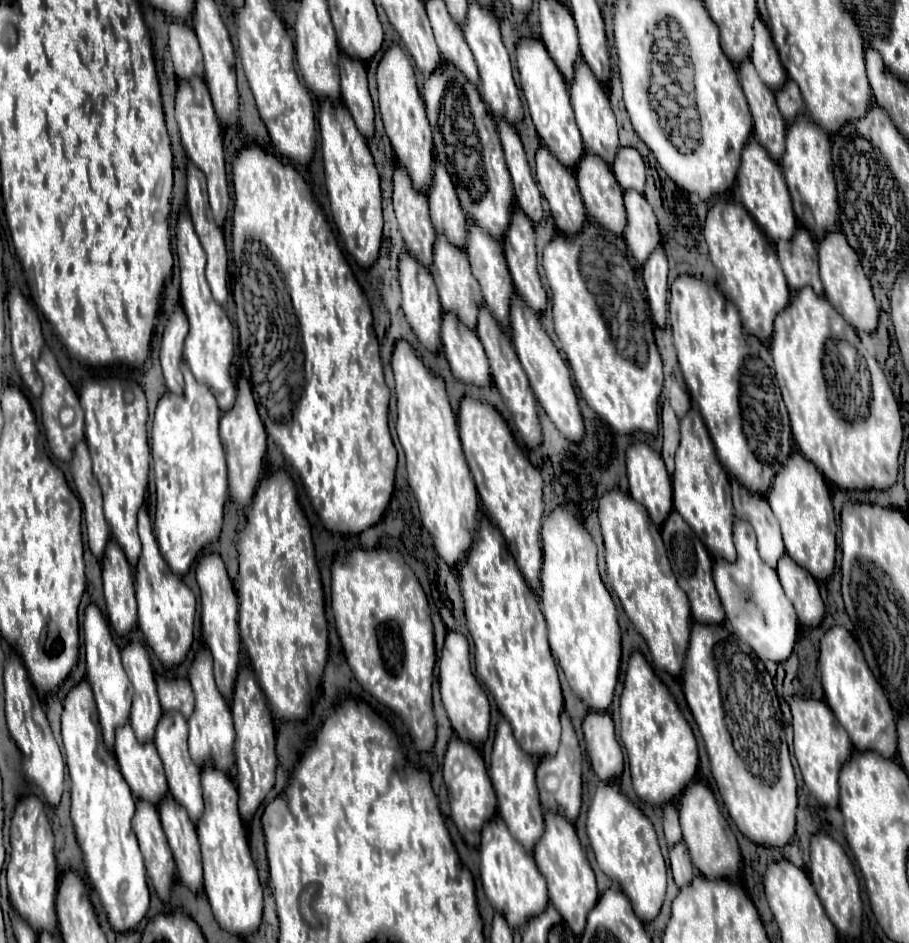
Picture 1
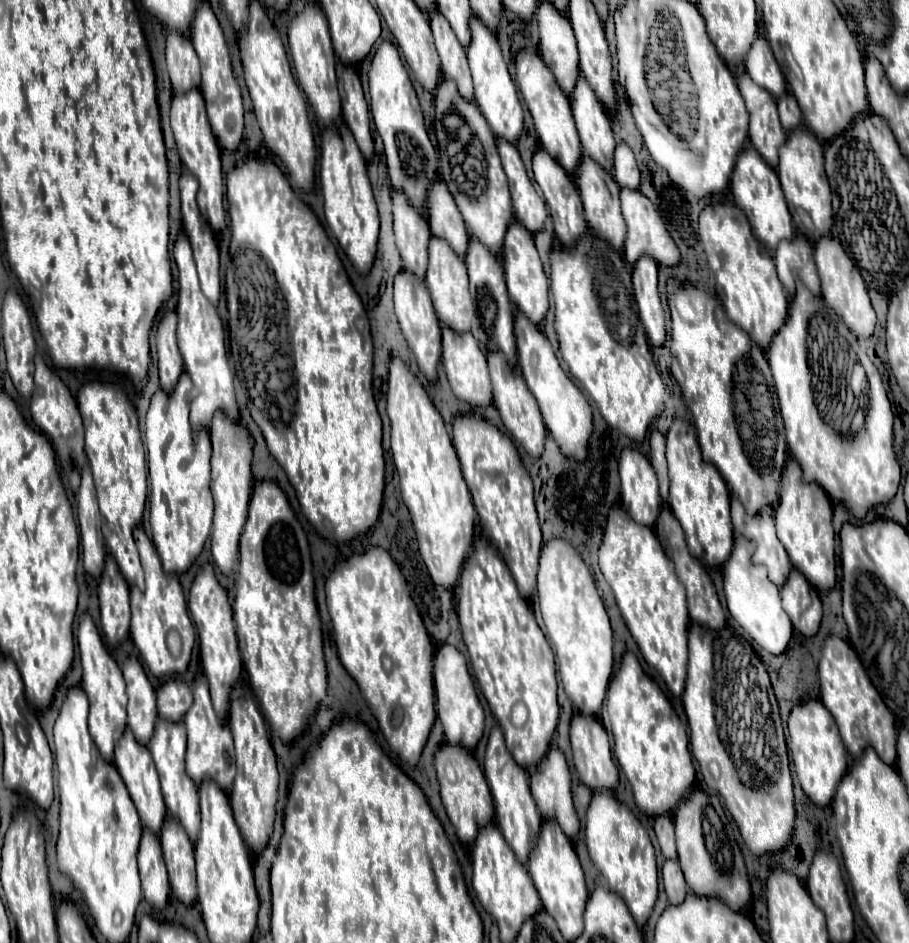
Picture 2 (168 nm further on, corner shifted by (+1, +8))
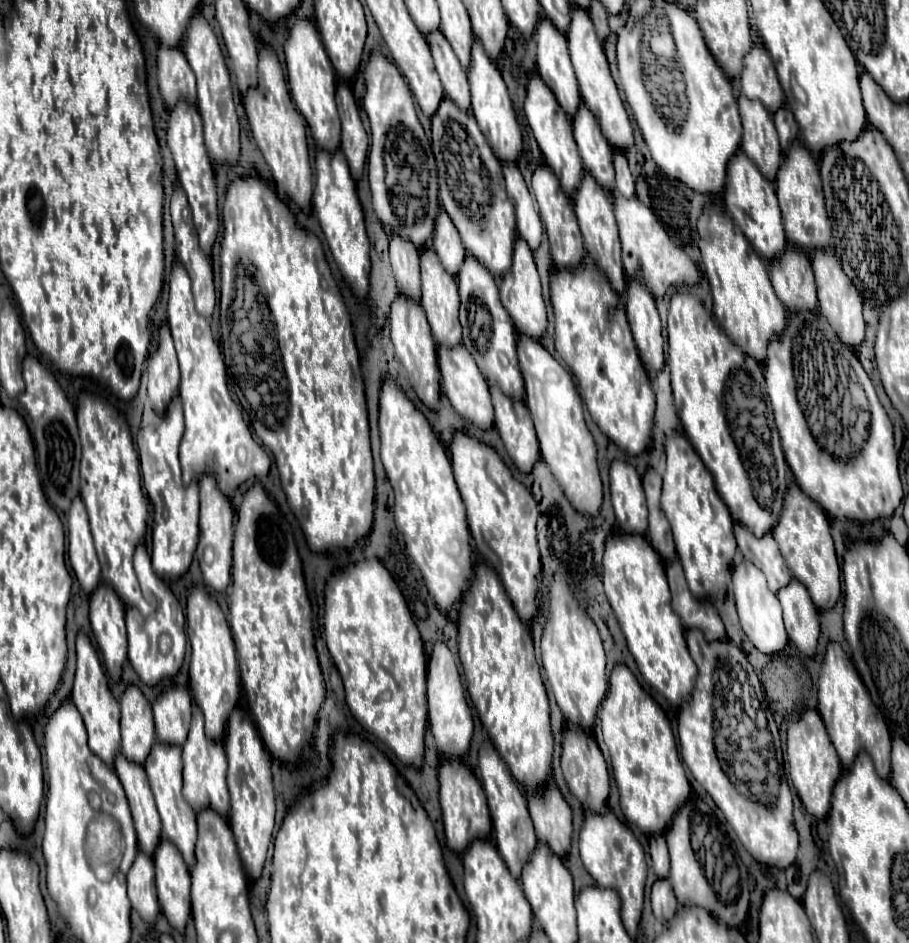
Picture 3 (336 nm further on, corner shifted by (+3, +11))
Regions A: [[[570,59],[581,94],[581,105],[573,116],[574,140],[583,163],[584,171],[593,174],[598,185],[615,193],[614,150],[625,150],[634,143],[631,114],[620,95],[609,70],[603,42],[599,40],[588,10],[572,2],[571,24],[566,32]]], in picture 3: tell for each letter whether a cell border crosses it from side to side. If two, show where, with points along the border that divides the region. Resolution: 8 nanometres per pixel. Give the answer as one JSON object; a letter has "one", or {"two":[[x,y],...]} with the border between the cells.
{"A":{"two":[[582,101],[596,118],[604,138],[614,149]]}}

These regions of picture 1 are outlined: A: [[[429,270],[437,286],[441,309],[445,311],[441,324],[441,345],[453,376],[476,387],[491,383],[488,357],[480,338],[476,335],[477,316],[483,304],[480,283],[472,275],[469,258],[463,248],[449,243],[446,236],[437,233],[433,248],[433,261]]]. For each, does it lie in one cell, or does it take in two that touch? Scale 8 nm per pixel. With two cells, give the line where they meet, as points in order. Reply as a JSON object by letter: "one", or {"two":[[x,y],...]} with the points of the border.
{"A":{"two":[[445,312],[448,311],[454,314],[466,326],[474,329]]}}

